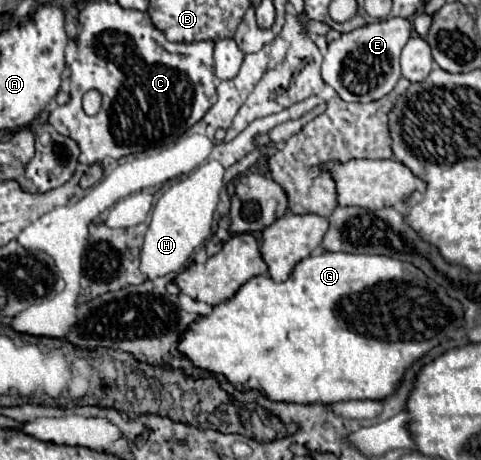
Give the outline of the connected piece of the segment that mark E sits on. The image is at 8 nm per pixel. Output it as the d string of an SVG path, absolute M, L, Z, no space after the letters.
M393 17L387 21L377 21L363 25L355 31L343 33L339 39L329 43L329 51L323 59L323 81L331 85L343 101L367 103L391 93L401 79L401 49L411 37L411 21L403 17Z

